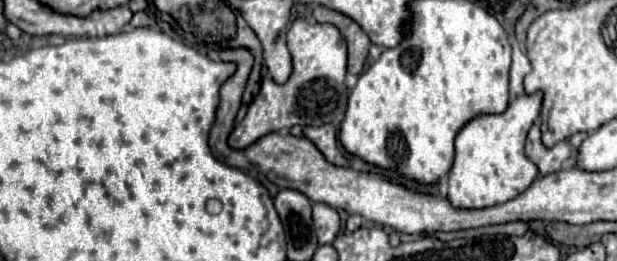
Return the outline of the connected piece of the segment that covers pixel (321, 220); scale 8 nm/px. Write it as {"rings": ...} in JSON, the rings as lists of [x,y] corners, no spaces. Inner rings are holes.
{"rings":[[[314,204],[312,212],[314,212],[314,226],[316,226],[318,242],[320,244],[332,242],[340,230],[340,216],[336,208],[328,204]]]}

